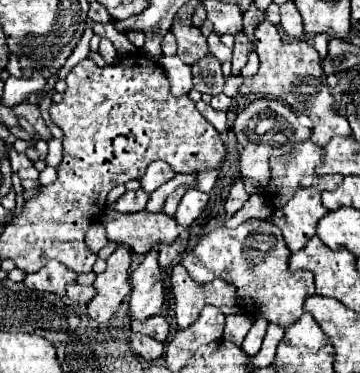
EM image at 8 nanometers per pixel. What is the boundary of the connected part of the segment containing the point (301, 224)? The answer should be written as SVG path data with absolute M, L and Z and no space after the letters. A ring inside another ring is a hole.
M310 187L296 191L288 205L272 215L272 223L280 227L288 249L294 253L306 247L306 243L316 235L316 225L326 213L328 211L320 201L320 191Z

